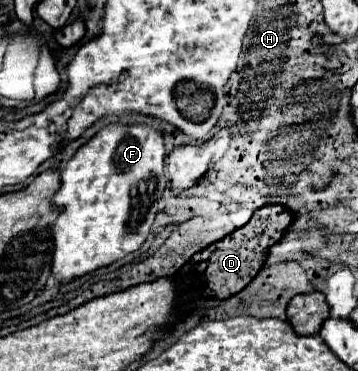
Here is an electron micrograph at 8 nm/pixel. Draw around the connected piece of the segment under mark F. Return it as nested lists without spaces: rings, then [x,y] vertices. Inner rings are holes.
[[[147,123],[105,125],[95,137],[77,149],[61,173],[61,189],[53,205],[63,207],[53,223],[53,273],[59,281],[71,281],[141,247],[159,211],[159,199],[167,189],[165,137]]]

